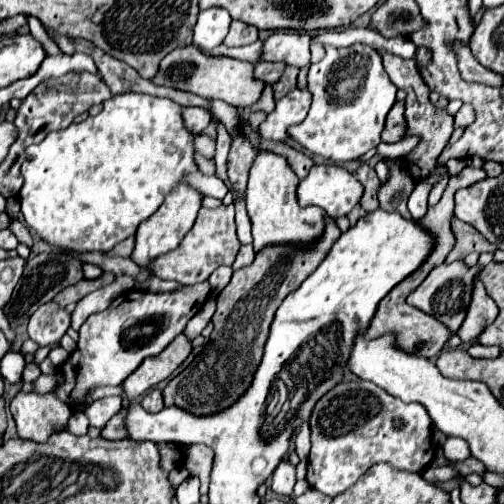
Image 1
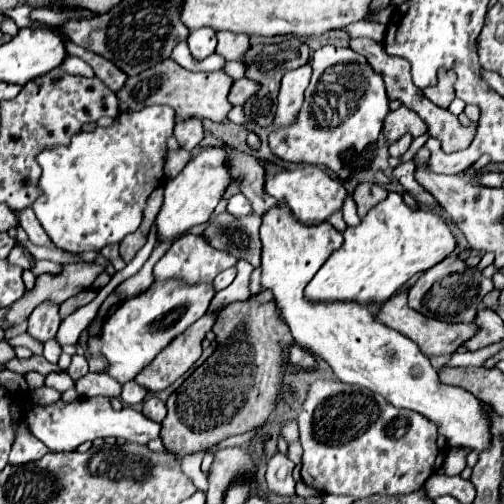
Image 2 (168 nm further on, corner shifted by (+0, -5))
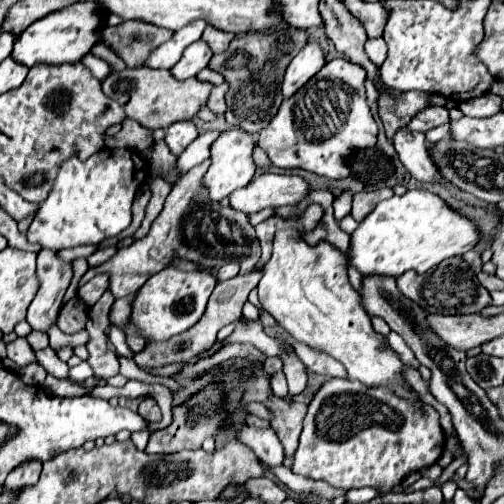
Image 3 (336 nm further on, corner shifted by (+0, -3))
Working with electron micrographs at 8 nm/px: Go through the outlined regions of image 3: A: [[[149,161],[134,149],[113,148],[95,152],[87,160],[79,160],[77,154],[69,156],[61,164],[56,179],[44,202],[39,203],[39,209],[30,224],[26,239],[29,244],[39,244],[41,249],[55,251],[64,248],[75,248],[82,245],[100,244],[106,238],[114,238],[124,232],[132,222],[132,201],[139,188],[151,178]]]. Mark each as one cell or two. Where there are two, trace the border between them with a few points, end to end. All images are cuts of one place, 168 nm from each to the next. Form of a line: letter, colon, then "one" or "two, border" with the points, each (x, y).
A: one

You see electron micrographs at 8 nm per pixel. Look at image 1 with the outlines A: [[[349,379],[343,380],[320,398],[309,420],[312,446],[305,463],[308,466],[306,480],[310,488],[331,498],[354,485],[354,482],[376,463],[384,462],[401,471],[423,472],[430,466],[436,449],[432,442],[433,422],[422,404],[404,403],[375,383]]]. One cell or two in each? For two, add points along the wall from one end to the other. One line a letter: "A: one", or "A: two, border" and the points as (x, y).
A: one

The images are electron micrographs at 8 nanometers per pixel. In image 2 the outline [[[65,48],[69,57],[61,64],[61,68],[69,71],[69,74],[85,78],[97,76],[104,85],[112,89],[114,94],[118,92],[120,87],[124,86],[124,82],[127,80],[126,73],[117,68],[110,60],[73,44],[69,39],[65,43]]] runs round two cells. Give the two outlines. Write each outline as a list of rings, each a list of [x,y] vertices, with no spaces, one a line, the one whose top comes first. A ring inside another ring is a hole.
[[[67,39],[67,43],[65,43],[65,48],[69,56],[77,56],[77,58],[87,62],[90,67],[93,68],[95,76],[97,76],[104,85],[112,89],[114,94],[118,92],[120,87],[124,86],[124,82],[127,80],[126,73],[122,72],[120,68],[117,68],[110,60],[86,48],[82,48],[77,44],[73,44],[69,39]]]
[[[69,56],[61,64],[61,68],[69,71],[69,74],[84,76],[85,78],[93,78],[94,70],[87,62],[77,58],[77,56]]]

